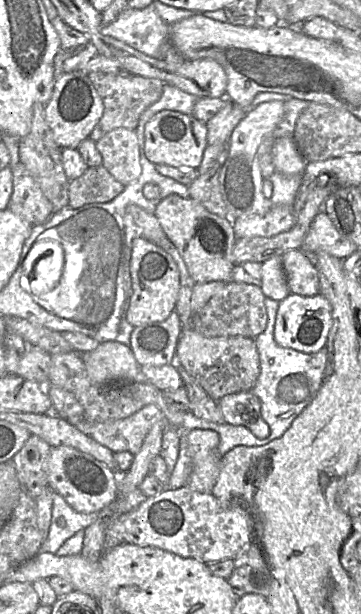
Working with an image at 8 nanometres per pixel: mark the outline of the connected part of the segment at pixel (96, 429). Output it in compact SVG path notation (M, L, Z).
M149 404L127 418L101 423L85 420L83 410L83 418L70 424L113 453L127 451L136 455L152 426L164 417L160 408Z

